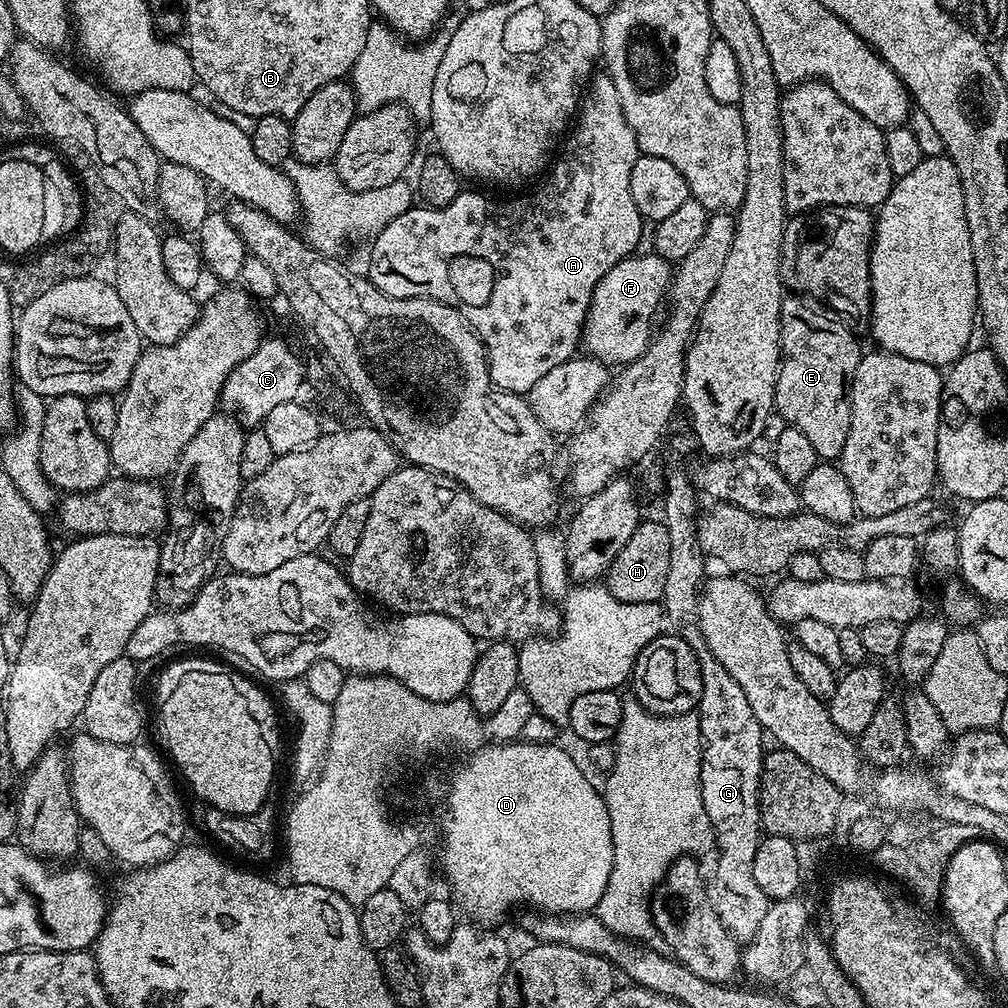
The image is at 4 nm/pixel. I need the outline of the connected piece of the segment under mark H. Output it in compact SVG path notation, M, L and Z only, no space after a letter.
M641 519L640 525L630 534L630 540L606 573L606 587L619 602L654 603L664 599L666 570L670 570L670 534L659 519Z

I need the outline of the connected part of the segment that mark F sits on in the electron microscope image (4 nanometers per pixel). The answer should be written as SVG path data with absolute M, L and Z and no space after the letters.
M655 254L640 255L627 256L625 260L618 262L610 270L606 270L602 282L598 282L598 286L594 290L592 305L588 308L588 313L584 319L583 351L591 356L593 360L601 360L603 364L609 366L629 364L637 360L648 349L648 343L654 338L654 329L657 327L656 315L659 314L660 307L663 304L665 307L666 297L670 292L674 275L673 265L665 260L663 256Z

